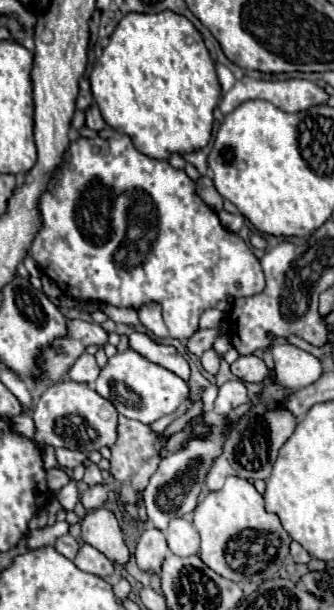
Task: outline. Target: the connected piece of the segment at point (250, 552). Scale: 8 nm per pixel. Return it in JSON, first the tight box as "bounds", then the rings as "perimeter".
{"bounds":[194,476,292,582],"perimeter":[[[238,476],[226,478],[226,484],[218,492],[210,492],[208,496],[204,496],[198,502],[198,506],[194,510],[194,528],[202,538],[200,558],[204,560],[204,564],[208,568],[212,568],[216,574],[220,574],[232,582],[252,582],[252,580],[264,582],[264,580],[270,580],[276,576],[276,572],[280,570],[280,566],[284,564],[284,560],[290,554],[292,538],[282,528],[280,518],[264,508],[264,498],[256,492],[254,484],[244,480],[244,478],[238,478]]]}

